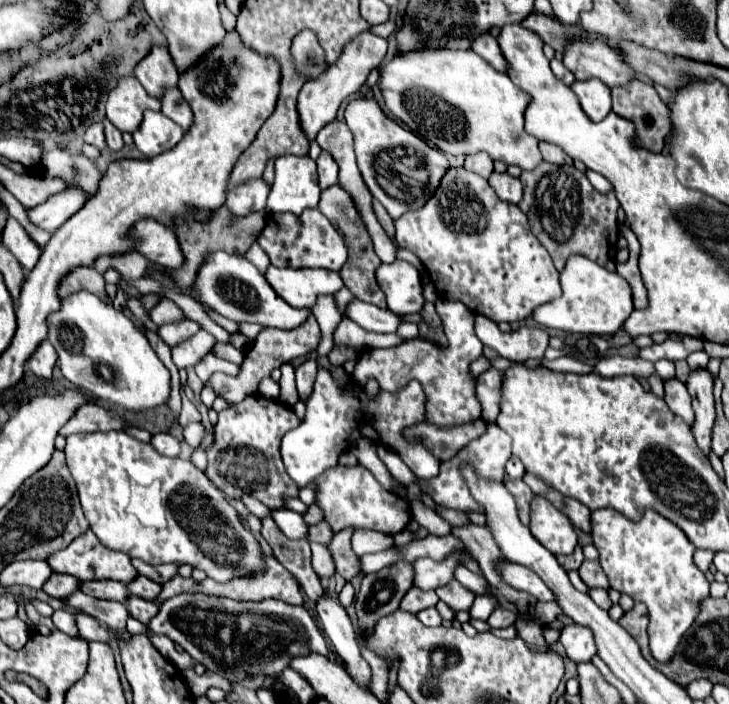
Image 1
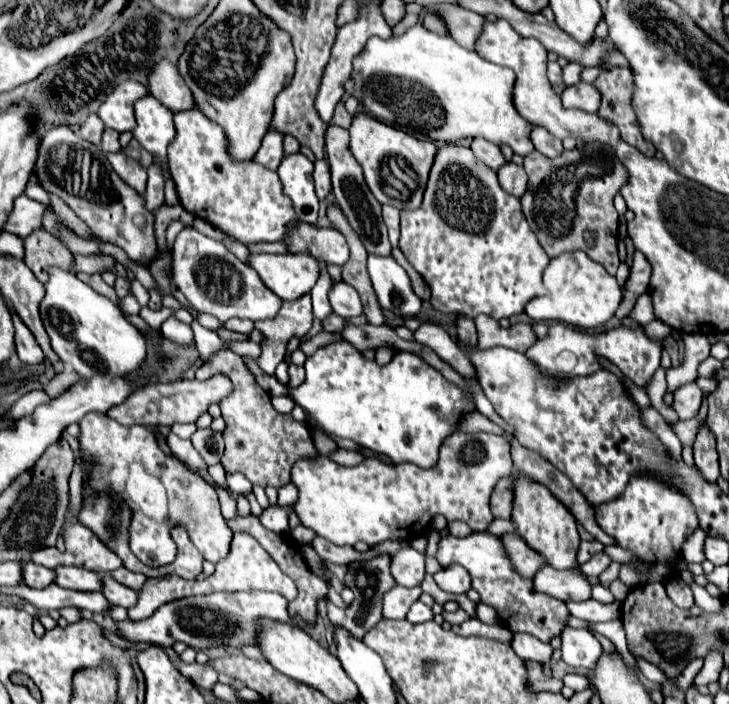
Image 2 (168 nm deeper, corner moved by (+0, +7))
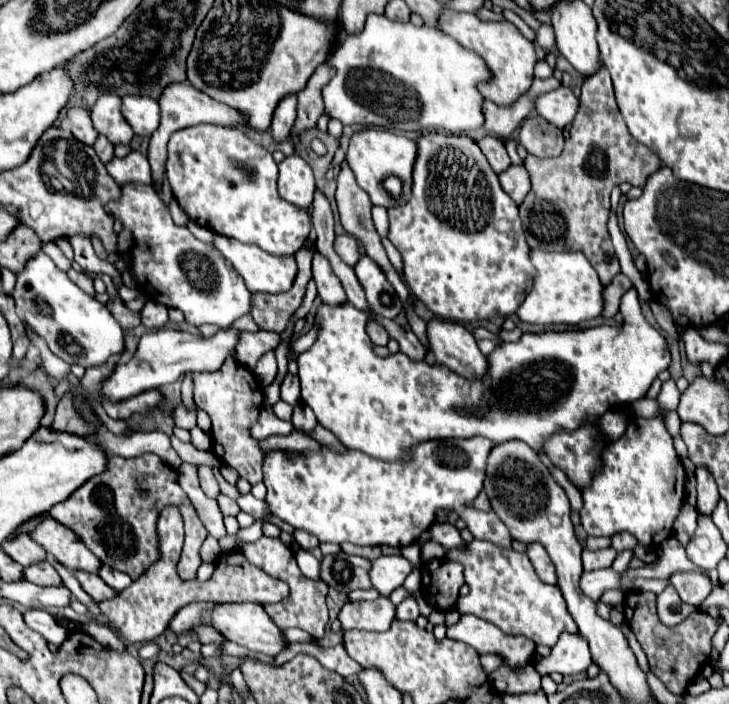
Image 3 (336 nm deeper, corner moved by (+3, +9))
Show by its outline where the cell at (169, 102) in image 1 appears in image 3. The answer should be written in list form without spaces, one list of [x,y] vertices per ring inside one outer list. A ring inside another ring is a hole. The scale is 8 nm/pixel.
[[[198,124],[172,134],[168,142],[168,162],[166,162],[168,182],[174,192],[174,198],[180,202],[184,212],[200,226],[236,238],[244,244],[252,242],[262,250],[276,254],[276,256],[292,256],[304,246],[310,234],[310,220],[308,210],[296,208],[290,202],[282,200],[276,188],[278,180],[278,166],[272,154],[262,148],[260,144],[252,142],[242,130],[230,130],[224,126],[214,124]]]

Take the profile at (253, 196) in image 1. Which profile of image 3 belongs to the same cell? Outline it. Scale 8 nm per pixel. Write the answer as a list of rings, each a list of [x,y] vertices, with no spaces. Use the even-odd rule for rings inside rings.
[[[288,94],[284,100],[278,102],[274,116],[272,116],[274,140],[280,142],[290,134],[290,128],[294,126],[294,120],[296,120],[296,106],[298,106],[296,94]]]

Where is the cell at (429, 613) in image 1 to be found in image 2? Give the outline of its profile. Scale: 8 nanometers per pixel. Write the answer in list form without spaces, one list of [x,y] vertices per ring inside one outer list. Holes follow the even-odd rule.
[[[415,602],[411,606],[411,610],[407,612],[407,620],[413,622],[413,624],[421,624],[421,622],[433,620],[433,610],[431,610],[431,606],[427,606],[423,602]]]

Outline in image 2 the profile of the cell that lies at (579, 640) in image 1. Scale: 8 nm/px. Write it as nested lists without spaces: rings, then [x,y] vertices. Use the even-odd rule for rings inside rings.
[[[565,626],[561,638],[563,638],[561,644],[563,660],[573,668],[591,670],[599,662],[599,656],[603,656],[603,648],[599,640],[587,628]]]

